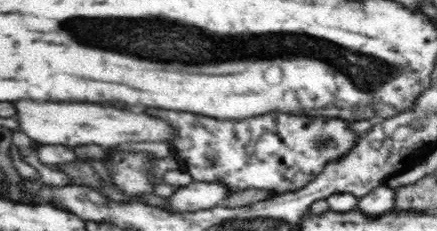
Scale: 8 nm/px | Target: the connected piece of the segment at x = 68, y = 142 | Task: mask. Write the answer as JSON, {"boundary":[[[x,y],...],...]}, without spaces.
{"boundary":[[[17,101],[17,117],[21,129],[39,145],[63,145],[71,148],[83,145],[98,145],[106,149],[124,147],[130,143],[169,143],[175,131],[169,123],[145,115],[119,111],[115,107],[91,105],[91,103],[37,103]]]}

